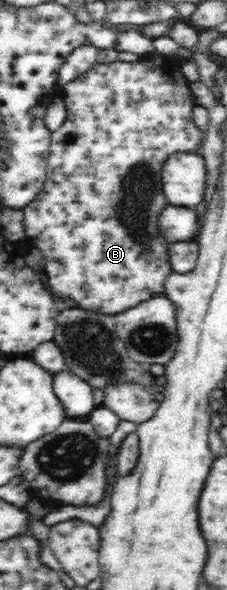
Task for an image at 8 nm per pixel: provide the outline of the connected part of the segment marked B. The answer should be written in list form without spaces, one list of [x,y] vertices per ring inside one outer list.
[[[140,55],[138,61],[96,62],[88,71],[79,75],[76,79],[61,83],[60,95],[65,101],[67,118],[61,127],[51,133],[46,181],[40,194],[23,210],[23,215],[26,240],[30,241],[44,256],[44,269],[42,271],[46,275],[47,290],[56,297],[62,297],[63,300],[74,299],[78,308],[114,315],[147,299],[155,298],[156,295],[165,295],[164,283],[174,272],[168,254],[168,247],[171,243],[166,240],[159,225],[159,218],[170,206],[162,187],[163,169],[172,154],[198,152],[201,144],[205,142],[205,133],[195,120],[194,94],[192,94],[189,81],[182,72],[180,60],[180,58],[168,56],[165,59],[159,59],[157,62],[155,55],[151,57]]]

